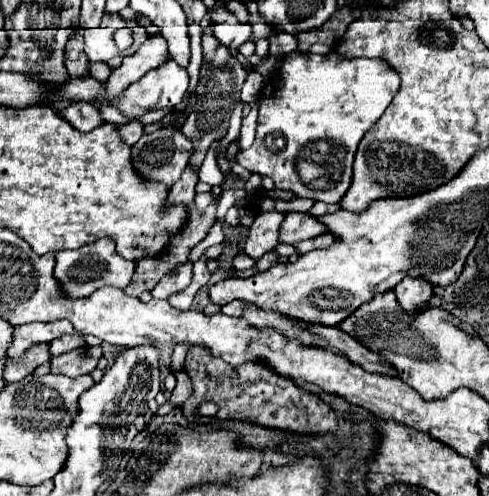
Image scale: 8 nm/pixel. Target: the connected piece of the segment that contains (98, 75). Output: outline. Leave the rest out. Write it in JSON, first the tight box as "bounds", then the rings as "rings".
{"bounds":[90,62,111,82],"rings":[[[90,62],[91,76],[100,82],[105,82],[111,74],[109,65],[105,62]]]}

